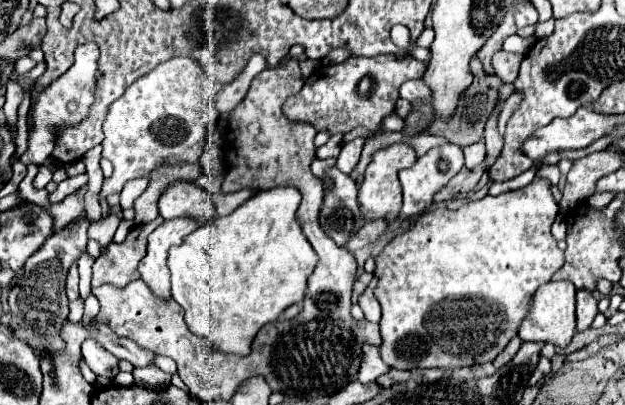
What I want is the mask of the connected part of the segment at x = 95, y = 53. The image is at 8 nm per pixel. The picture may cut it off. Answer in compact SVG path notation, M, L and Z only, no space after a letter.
M83 43L77 47L75 63L69 71L65 71L59 79L49 83L43 89L37 89L37 83L31 85L31 127L27 137L27 151L21 155L21 163L37 163L41 165L55 149L55 135L59 135L59 127L79 125L89 115L89 107L95 101L97 91L97 75L99 75L99 45Z

